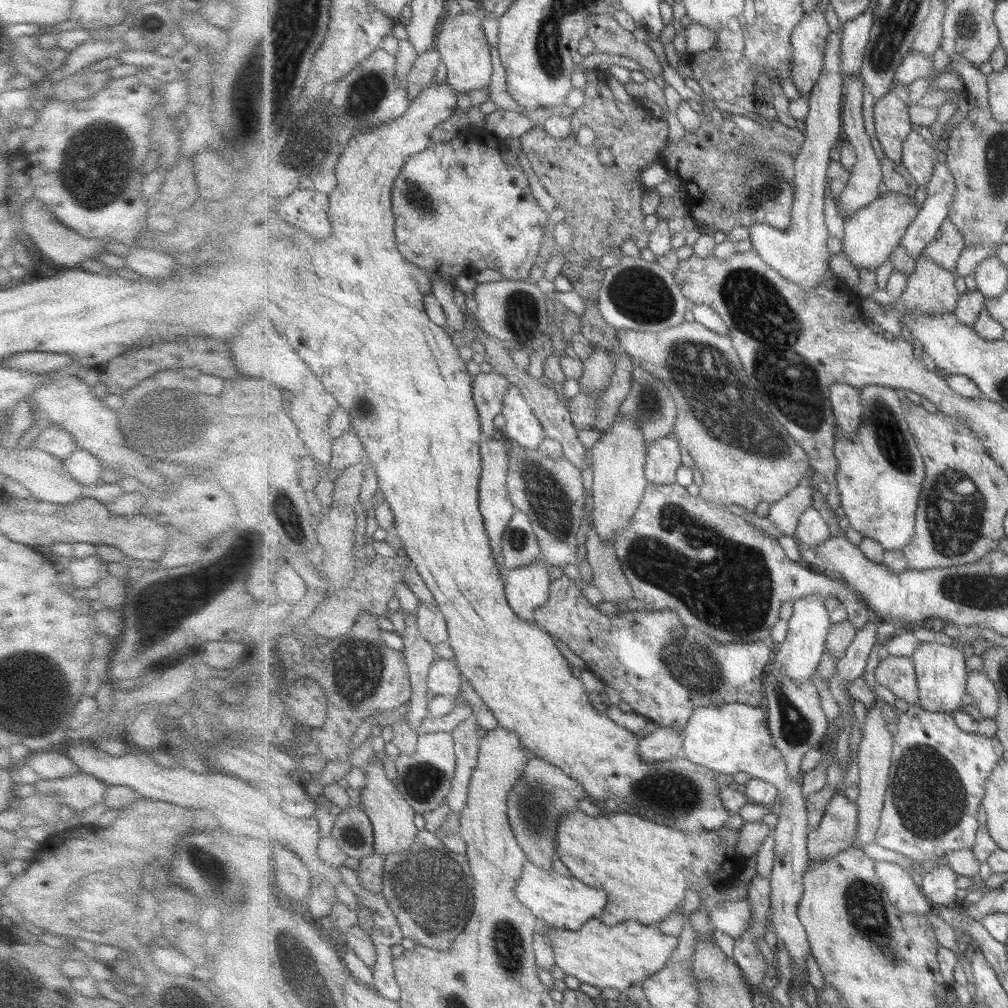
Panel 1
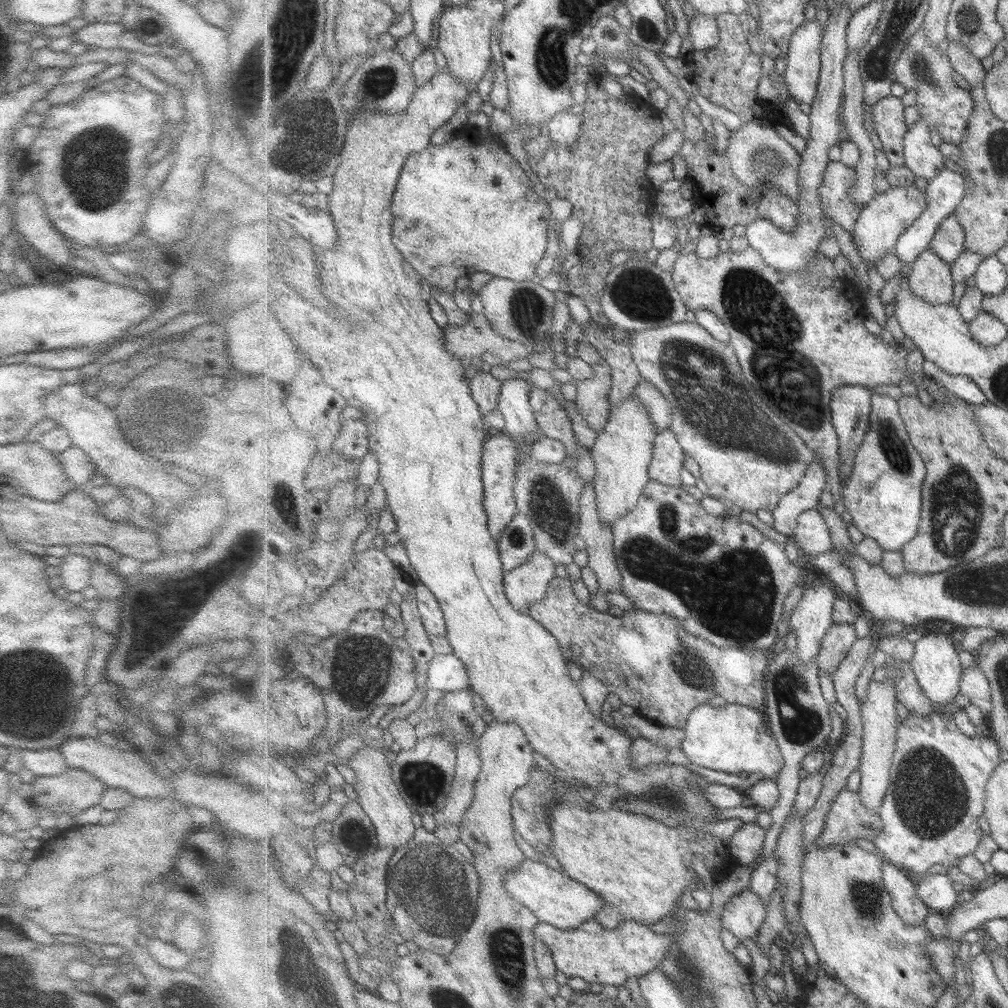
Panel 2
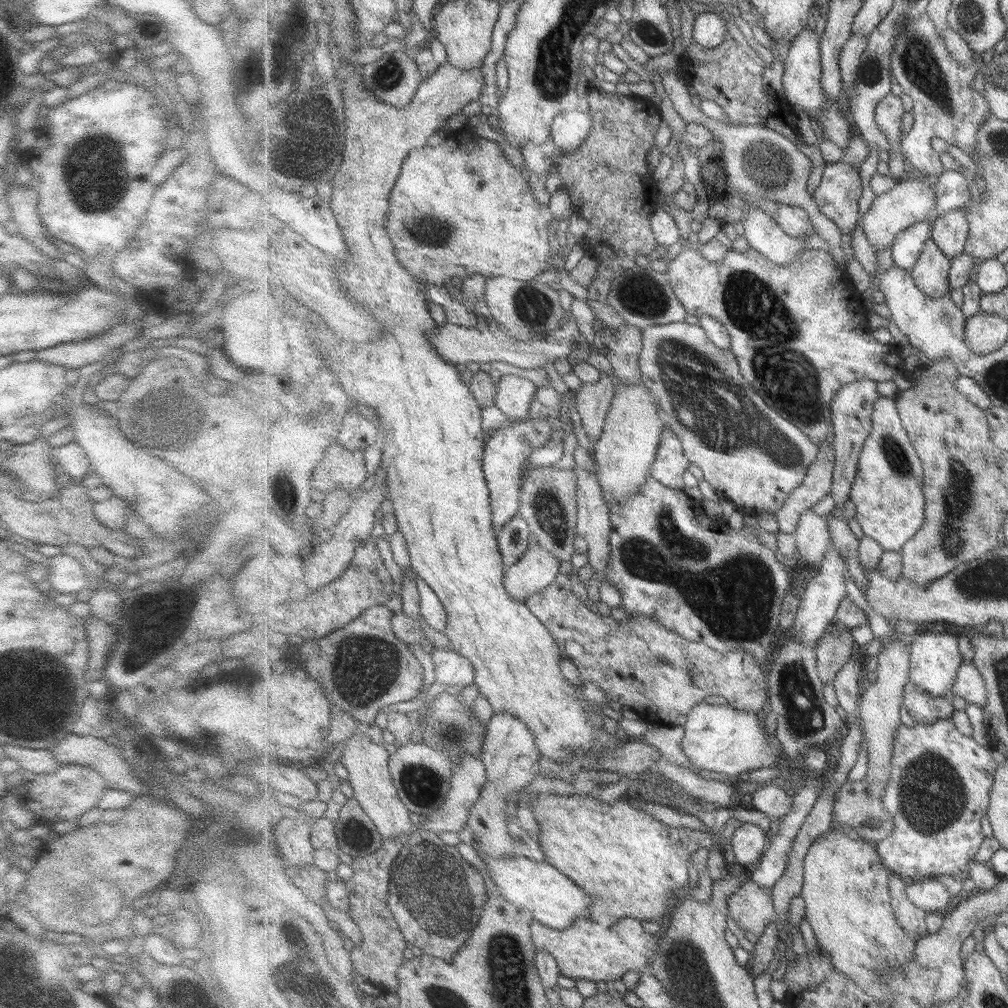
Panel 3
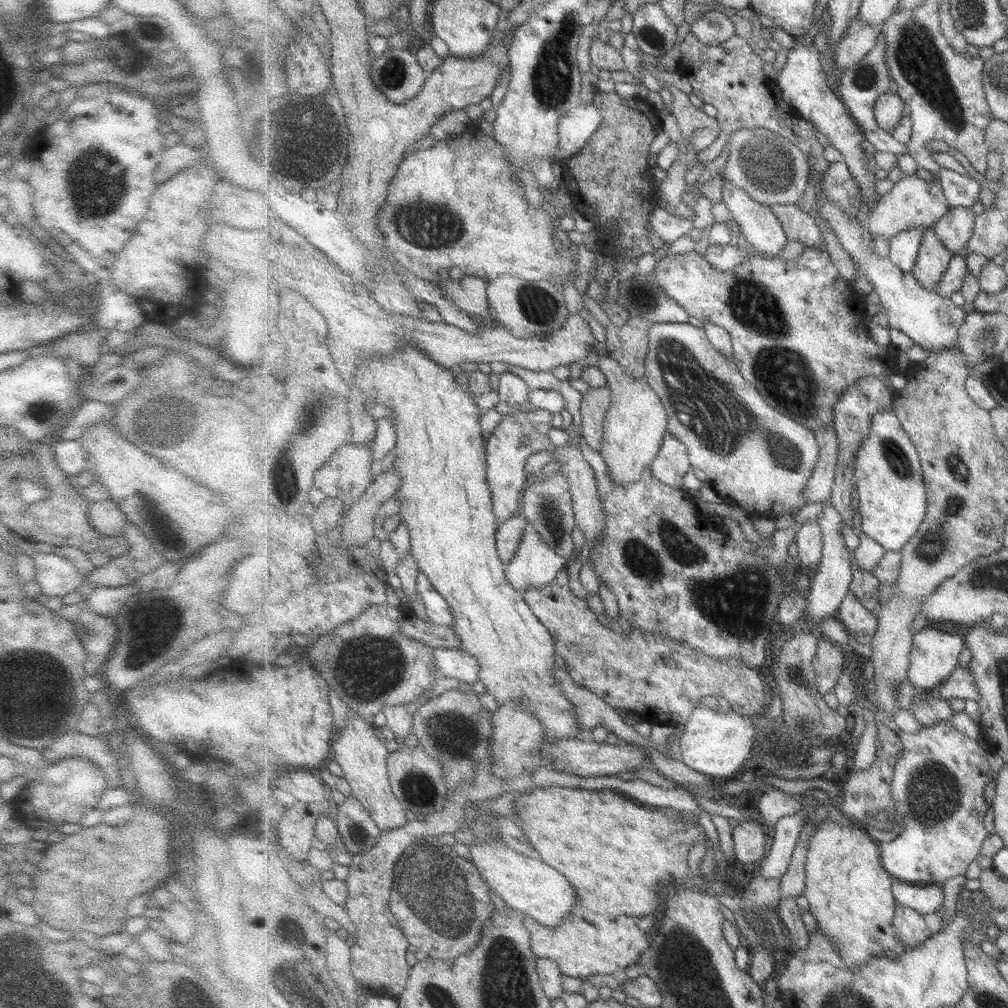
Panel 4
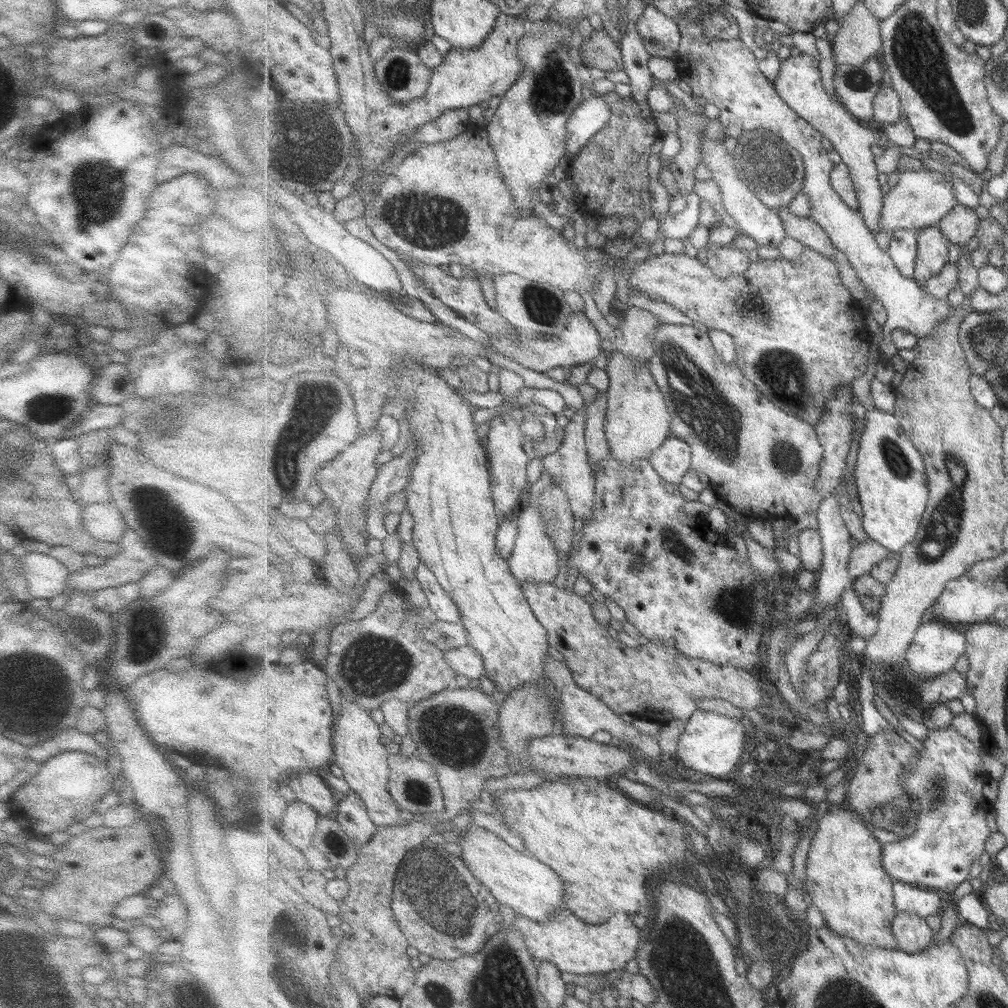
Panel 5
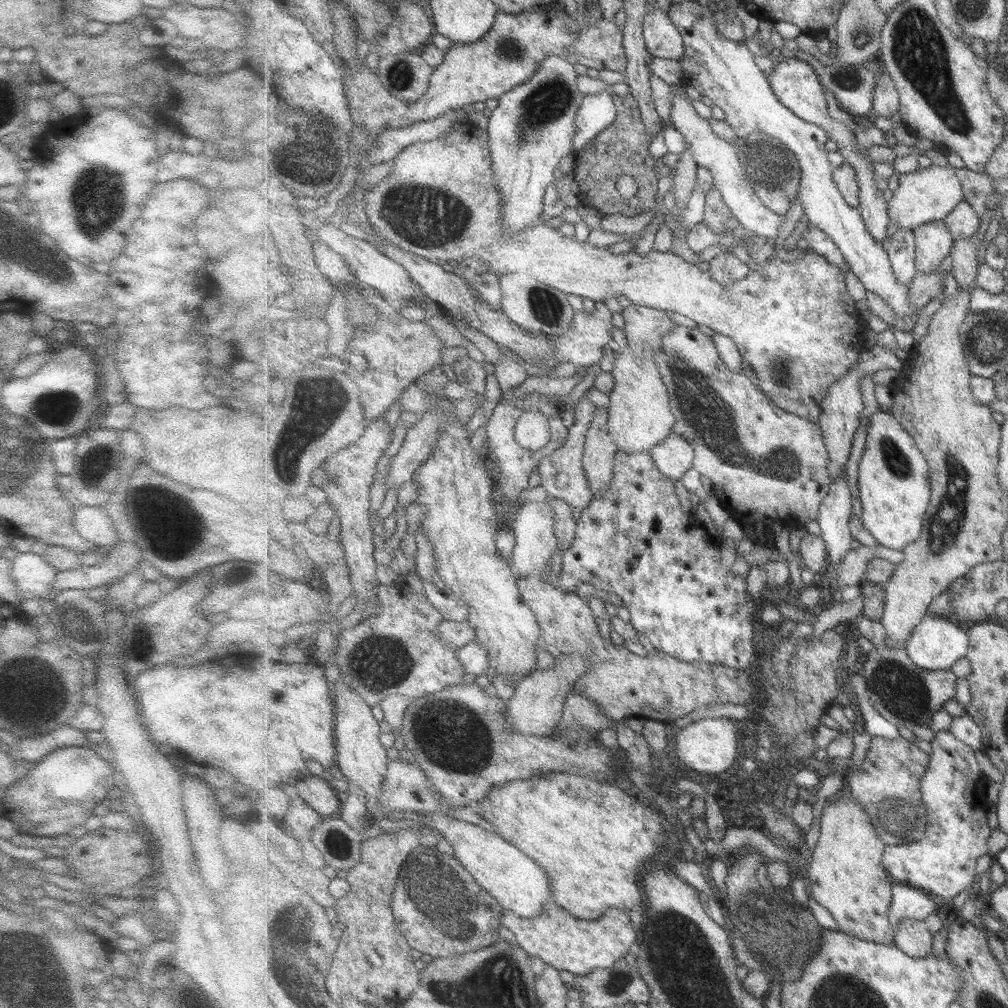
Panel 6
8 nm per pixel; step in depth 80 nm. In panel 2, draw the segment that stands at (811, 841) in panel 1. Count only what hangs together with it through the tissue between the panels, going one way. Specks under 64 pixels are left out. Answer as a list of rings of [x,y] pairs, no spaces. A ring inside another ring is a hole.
[[[843,789],[829,811],[826,831],[815,841],[814,848],[829,845],[843,846],[855,842],[858,838],[874,842],[883,830],[880,810],[869,812],[863,805],[860,793]]]

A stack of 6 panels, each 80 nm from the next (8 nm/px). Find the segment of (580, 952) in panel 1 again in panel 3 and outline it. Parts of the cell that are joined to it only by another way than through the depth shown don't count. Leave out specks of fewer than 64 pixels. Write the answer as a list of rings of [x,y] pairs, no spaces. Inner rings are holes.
[[[583,916],[576,918],[571,926],[555,930],[542,922],[531,921],[532,938],[538,950],[553,956],[561,974],[571,979],[607,982],[621,979],[625,972],[643,973],[648,971],[651,958],[655,958],[658,938],[643,930],[643,922],[634,918],[622,918],[617,925],[603,925]]]

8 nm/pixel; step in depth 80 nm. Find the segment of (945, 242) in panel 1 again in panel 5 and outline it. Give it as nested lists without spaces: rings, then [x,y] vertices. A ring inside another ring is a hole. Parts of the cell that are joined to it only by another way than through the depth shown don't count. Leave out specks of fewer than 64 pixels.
[[[958,205],[947,217],[937,226],[945,233],[947,240],[955,247],[963,248],[973,236],[977,235],[981,218],[973,208]]]

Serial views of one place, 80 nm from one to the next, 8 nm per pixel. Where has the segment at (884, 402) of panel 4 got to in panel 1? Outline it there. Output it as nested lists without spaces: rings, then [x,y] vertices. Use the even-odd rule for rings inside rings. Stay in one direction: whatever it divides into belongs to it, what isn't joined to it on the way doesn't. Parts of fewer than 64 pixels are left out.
[[[836,382],[830,386],[830,399],[836,426],[847,438],[854,438],[863,424],[866,410],[862,392],[845,382]]]

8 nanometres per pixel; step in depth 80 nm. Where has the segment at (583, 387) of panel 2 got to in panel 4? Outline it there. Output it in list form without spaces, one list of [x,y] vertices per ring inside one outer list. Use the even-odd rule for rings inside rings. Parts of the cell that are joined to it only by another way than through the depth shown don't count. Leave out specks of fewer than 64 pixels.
[[[608,386],[592,388],[584,393],[581,405],[582,436],[592,450],[602,449],[604,420],[612,401]]]

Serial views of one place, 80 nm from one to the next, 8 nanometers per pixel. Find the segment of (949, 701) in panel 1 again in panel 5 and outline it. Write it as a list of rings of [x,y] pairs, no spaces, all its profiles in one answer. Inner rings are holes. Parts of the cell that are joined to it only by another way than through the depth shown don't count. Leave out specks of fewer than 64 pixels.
[[[933,619],[928,623],[923,623],[918,628],[918,632],[914,636],[914,641],[907,651],[906,661],[911,667],[911,672],[919,680],[931,680],[935,676],[941,676],[941,674],[953,670],[959,658],[966,654],[966,646],[967,639],[965,633],[957,631],[946,622]]]

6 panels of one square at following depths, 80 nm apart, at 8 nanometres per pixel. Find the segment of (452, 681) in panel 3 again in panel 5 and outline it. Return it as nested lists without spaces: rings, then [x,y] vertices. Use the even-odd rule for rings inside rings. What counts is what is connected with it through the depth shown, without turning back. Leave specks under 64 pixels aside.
[[[468,644],[455,650],[444,651],[444,655],[463,682],[485,675],[483,655]]]

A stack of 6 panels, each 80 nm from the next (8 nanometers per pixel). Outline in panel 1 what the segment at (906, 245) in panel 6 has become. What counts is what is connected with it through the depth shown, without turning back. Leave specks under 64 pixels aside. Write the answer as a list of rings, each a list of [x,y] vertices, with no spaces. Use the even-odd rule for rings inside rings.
[[[939,163],[935,166],[934,177],[928,182],[928,195],[923,207],[899,245],[911,257],[919,258],[925,248],[937,238],[943,224],[949,219],[951,203],[955,201],[955,191],[955,177],[952,177],[945,163]]]

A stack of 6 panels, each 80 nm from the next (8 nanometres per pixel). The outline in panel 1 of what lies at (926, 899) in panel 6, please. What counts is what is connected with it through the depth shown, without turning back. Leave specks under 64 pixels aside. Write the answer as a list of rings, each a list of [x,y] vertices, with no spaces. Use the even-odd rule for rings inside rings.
[[[941,865],[924,874],[922,883],[923,894],[927,900],[939,908],[958,904],[957,873],[948,865]]]

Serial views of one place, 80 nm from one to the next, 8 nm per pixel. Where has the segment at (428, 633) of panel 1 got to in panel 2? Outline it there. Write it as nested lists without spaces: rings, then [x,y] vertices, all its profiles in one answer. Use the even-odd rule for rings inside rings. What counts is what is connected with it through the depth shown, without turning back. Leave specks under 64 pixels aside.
[[[416,582],[414,590],[417,595],[418,607],[426,631],[433,636],[446,636],[446,620],[437,597],[421,582]]]

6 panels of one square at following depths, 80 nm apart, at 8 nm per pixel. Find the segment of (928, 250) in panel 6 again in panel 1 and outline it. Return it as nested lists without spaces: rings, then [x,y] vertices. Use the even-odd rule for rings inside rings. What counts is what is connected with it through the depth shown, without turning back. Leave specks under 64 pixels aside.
[[[921,255],[915,273],[908,276],[900,302],[907,313],[955,312],[960,293],[955,286],[955,273],[945,270],[929,256]]]

